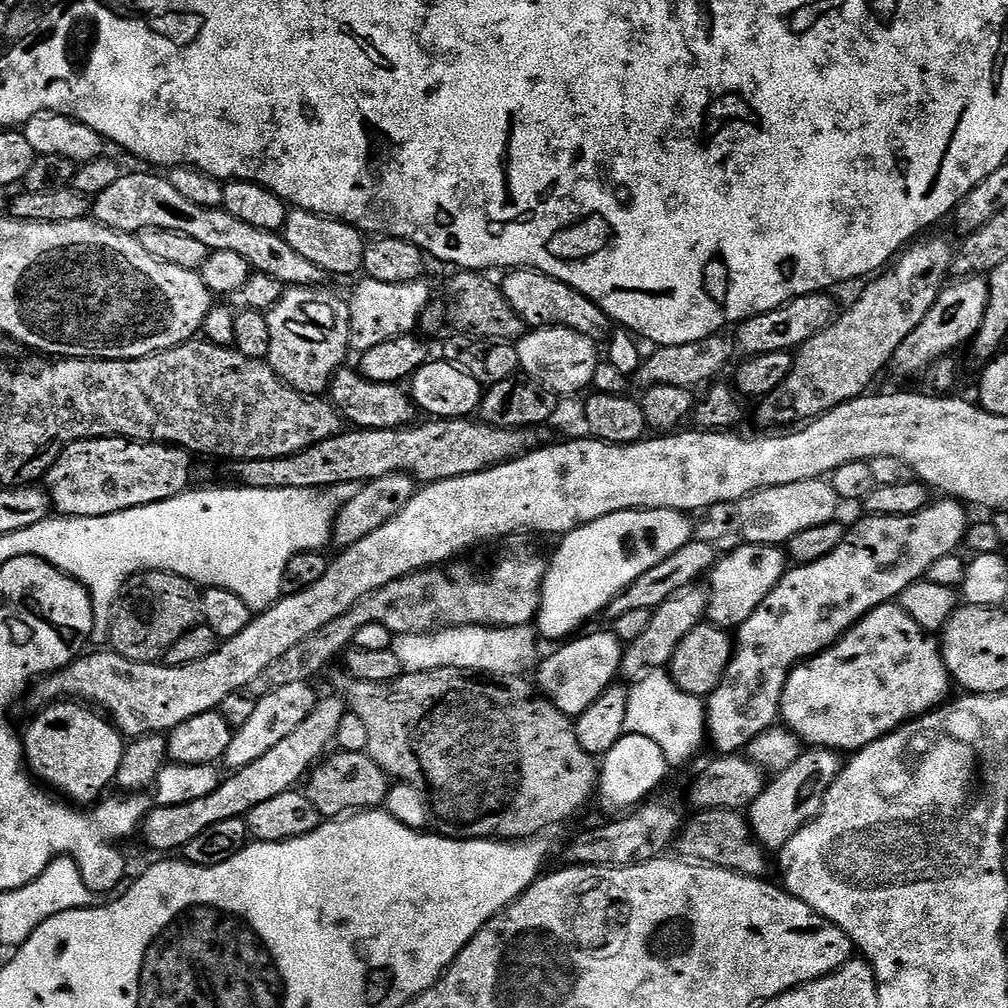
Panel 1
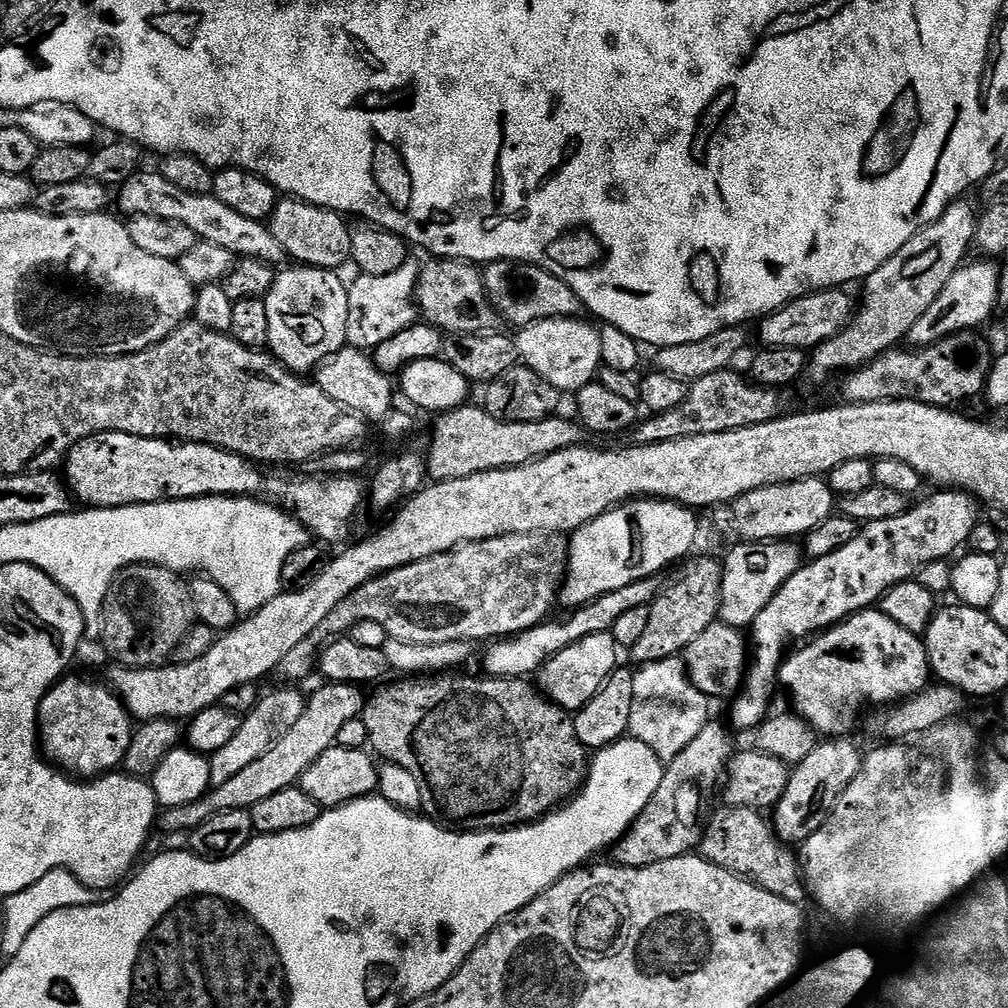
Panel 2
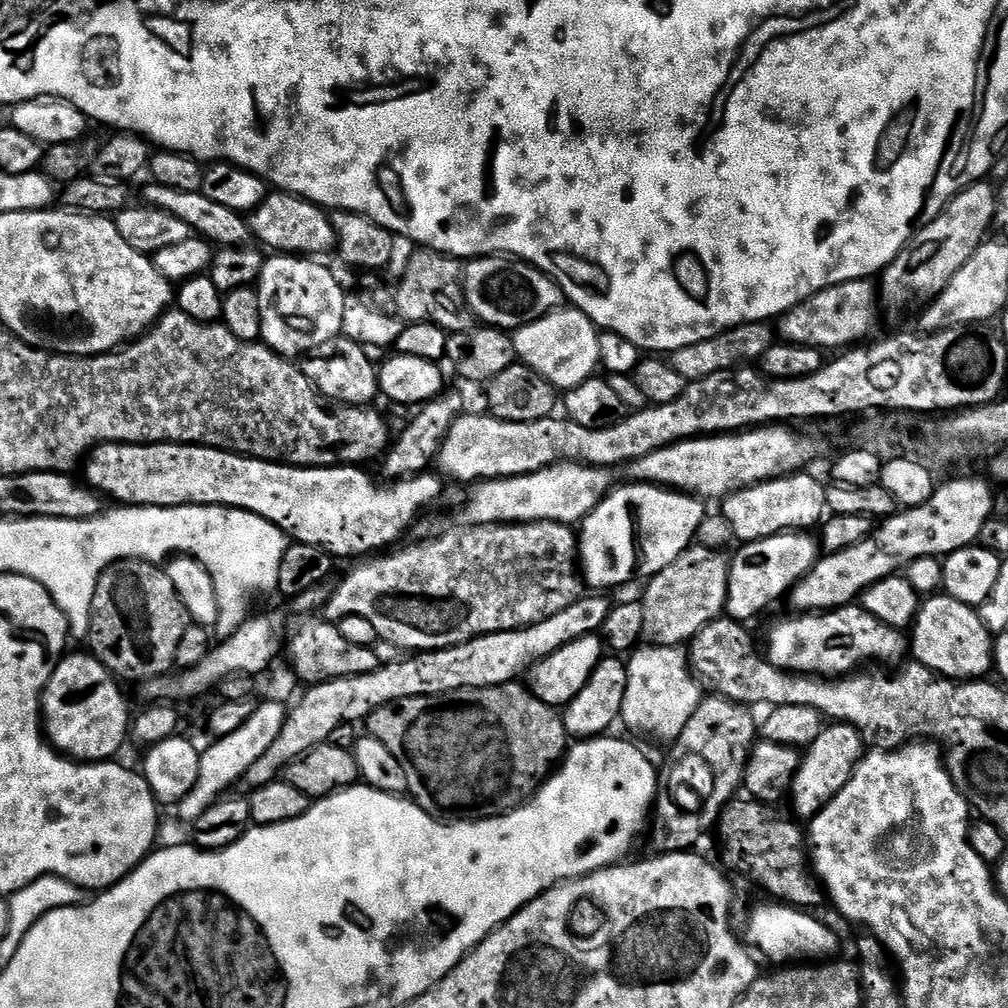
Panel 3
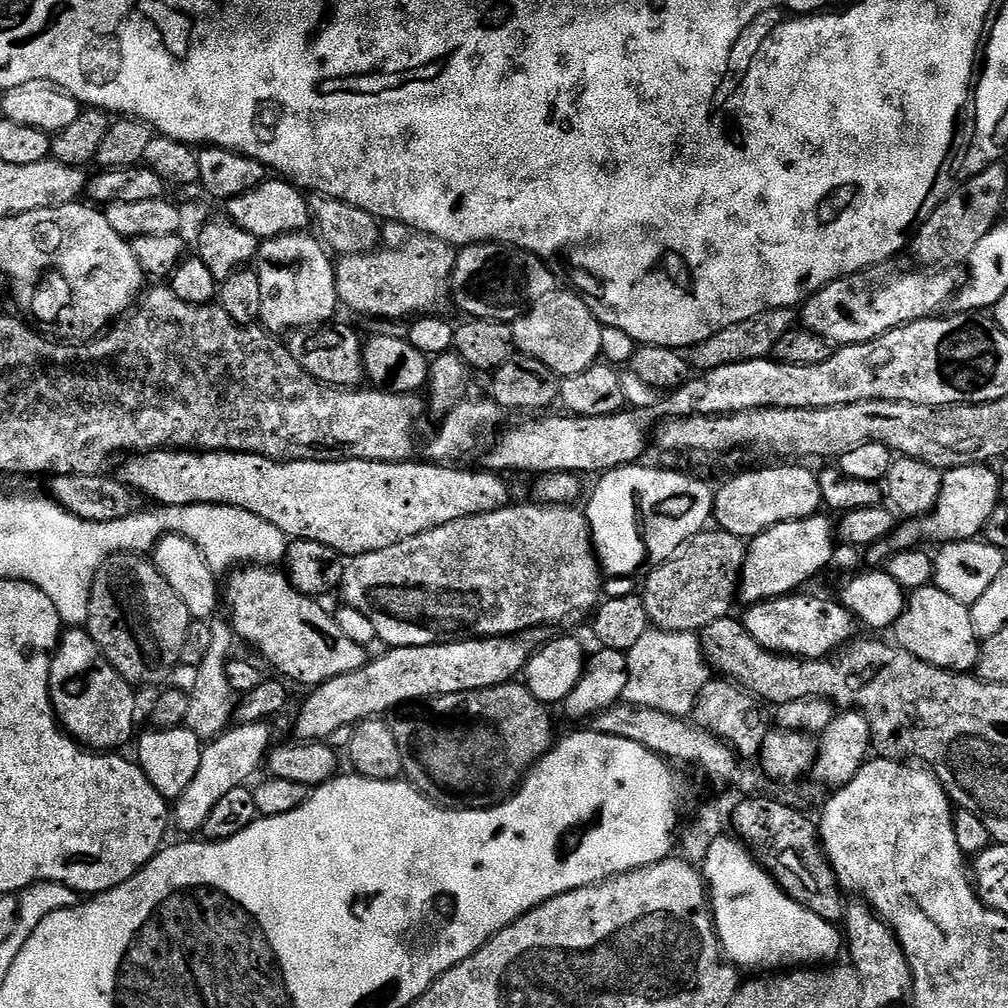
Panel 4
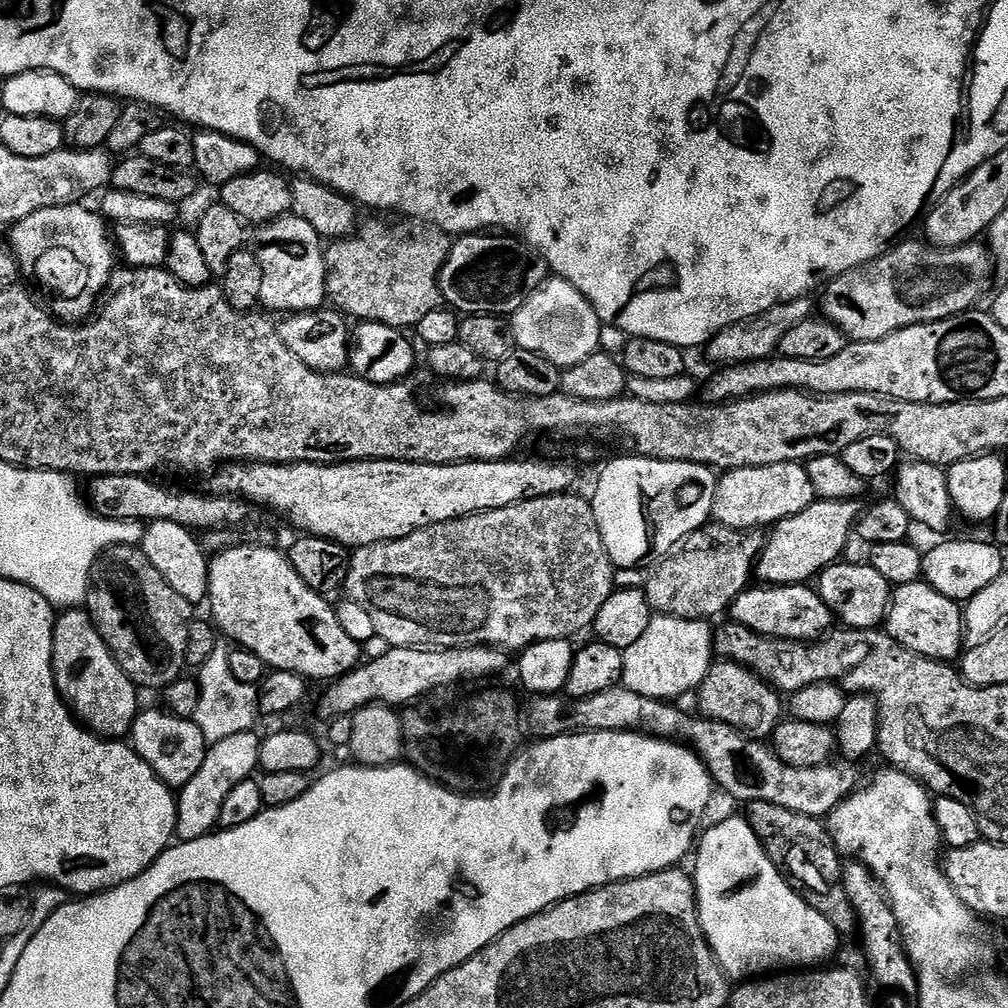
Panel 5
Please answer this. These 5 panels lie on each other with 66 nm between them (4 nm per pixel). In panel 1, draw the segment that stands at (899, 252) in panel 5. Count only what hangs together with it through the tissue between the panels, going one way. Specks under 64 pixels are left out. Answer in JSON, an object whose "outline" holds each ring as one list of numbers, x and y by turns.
{"outline":[[815,292,794,298,766,314,752,316,735,325,734,348,741,357,761,356,775,352,792,352,798,350,814,334,818,334,826,325,832,323,838,315,838,307,831,300,828,292]]}

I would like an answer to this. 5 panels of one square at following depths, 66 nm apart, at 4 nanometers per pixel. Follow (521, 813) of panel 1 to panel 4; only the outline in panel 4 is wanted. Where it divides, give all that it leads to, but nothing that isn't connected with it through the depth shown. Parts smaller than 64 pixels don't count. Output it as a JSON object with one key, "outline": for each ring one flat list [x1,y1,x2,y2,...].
{"outline":[[513,682,490,686,482,690,470,690,462,694,435,696,433,700,409,704,401,707,391,717,390,725,392,727,394,742,398,742,398,754,402,754,404,776,410,781,412,787,418,789,424,796,427,796,432,803,440,805,441,808,495,808,496,805,504,803,509,796,513,795,516,789,520,787,520,781,528,775,528,771,546,753,552,751,554,747,554,739,552,740,552,716,548,712,551,711,545,705,540,704,538,698,534,698,534,694,530,694,528,687,523,683]]}

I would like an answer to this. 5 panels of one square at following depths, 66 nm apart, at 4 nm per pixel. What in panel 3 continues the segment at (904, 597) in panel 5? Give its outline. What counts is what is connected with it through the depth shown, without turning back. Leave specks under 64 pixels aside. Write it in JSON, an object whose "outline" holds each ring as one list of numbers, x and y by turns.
{"outline":[[932,594,921,603,920,613,910,628,910,652,915,663,926,666,950,680,978,680,987,677,994,668,994,636,982,622,979,611,947,594]]}

